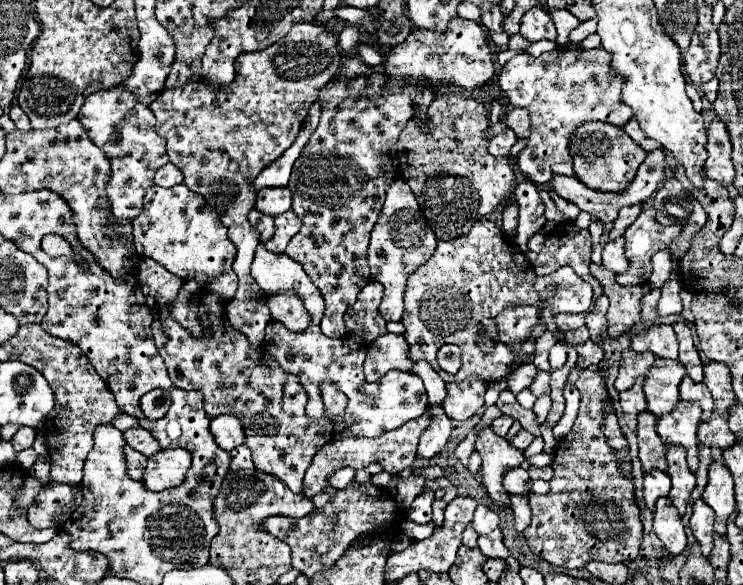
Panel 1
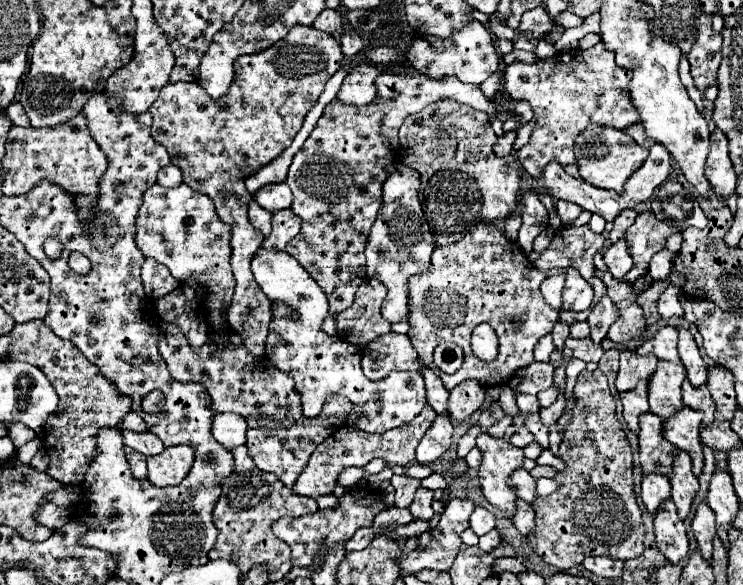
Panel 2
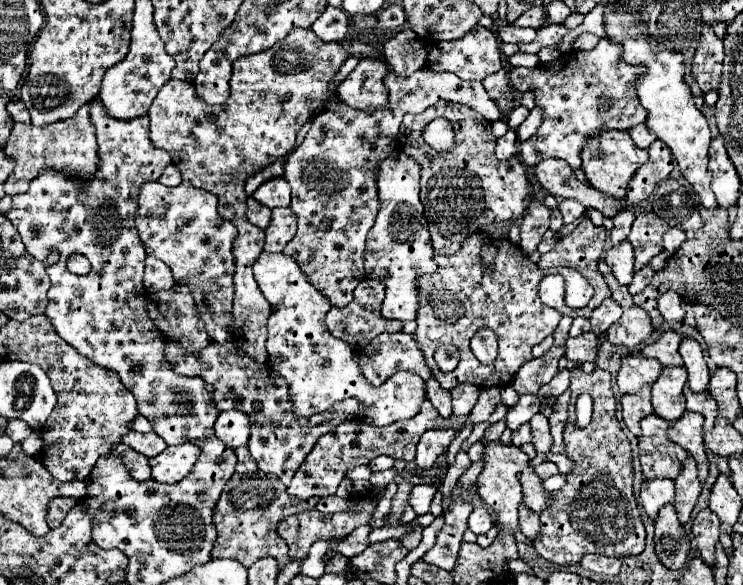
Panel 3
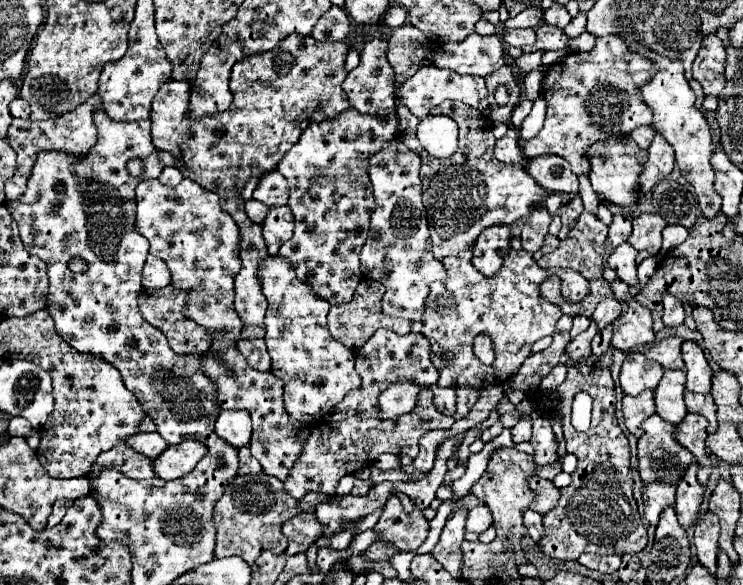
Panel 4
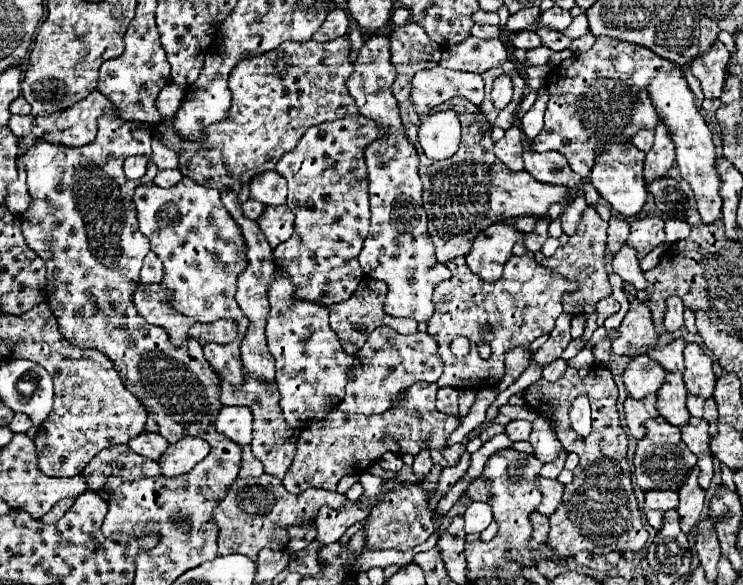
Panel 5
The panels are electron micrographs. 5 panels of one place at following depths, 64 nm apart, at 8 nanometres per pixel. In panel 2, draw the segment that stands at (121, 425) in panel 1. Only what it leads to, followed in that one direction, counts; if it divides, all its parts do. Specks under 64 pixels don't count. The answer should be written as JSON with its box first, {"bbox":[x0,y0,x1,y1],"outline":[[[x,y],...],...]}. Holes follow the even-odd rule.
{"bbox":[120,412,148,432],"outline":[[[130,412],[130,414],[120,422],[120,428],[122,428],[122,430],[134,430],[134,432],[146,432],[146,430],[148,430],[148,424],[144,424],[144,420],[142,420],[136,412]]]}

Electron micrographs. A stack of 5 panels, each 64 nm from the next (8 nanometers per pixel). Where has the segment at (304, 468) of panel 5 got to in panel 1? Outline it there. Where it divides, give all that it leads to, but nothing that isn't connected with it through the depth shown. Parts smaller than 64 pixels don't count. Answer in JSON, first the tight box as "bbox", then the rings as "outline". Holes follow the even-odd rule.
{"bbox":[304,414,428,498],"outline":[[[422,414],[416,420],[410,420],[408,424],[392,430],[392,432],[384,432],[378,438],[352,438],[352,436],[338,436],[332,442],[324,444],[324,448],[320,448],[320,452],[316,452],[306,476],[304,476],[304,496],[314,498],[316,494],[320,494],[328,484],[328,476],[332,476],[332,472],[344,468],[344,466],[352,466],[352,468],[366,468],[370,462],[380,462],[386,472],[398,474],[404,468],[410,468],[416,460],[416,446],[420,440],[420,434],[424,432],[424,428],[428,428],[428,414]]]}

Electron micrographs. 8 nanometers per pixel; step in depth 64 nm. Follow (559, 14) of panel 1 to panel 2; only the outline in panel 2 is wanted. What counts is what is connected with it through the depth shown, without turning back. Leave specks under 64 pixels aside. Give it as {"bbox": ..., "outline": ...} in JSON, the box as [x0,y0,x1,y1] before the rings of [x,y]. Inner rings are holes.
{"bbox":[554,12,582,28],"outline":[[[564,12],[554,22],[560,24],[560,26],[564,26],[564,28],[572,28],[572,26],[580,26],[582,24],[582,18],[576,16],[576,14],[572,14],[572,12]]]}

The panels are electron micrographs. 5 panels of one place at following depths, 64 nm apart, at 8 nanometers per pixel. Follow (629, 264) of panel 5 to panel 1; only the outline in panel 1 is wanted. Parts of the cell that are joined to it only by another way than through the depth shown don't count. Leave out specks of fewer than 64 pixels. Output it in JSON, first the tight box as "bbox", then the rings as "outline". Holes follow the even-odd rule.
{"bbox":[602,238,628,274],"outline":[[[624,238],[612,240],[604,246],[602,266],[612,270],[614,274],[624,274],[628,270],[628,258],[624,254]]]}

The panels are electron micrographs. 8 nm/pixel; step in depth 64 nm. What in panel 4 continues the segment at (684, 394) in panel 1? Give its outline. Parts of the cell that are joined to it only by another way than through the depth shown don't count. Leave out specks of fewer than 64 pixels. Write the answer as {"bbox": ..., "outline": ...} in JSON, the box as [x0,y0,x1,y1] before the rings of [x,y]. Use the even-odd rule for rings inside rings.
{"bbox":[686,390,716,434],"outline":[[[686,390],[686,408],[688,412],[694,414],[702,414],[708,418],[708,434],[716,432],[716,404],[712,400],[712,396],[702,396],[702,394],[692,394]]]}

